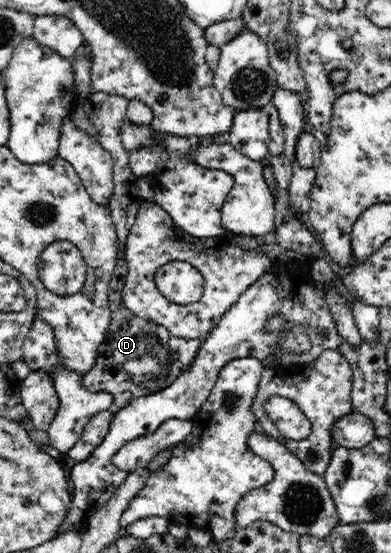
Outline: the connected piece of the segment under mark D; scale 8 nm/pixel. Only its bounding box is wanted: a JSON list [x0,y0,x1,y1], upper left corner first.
[65,260,182,461]

